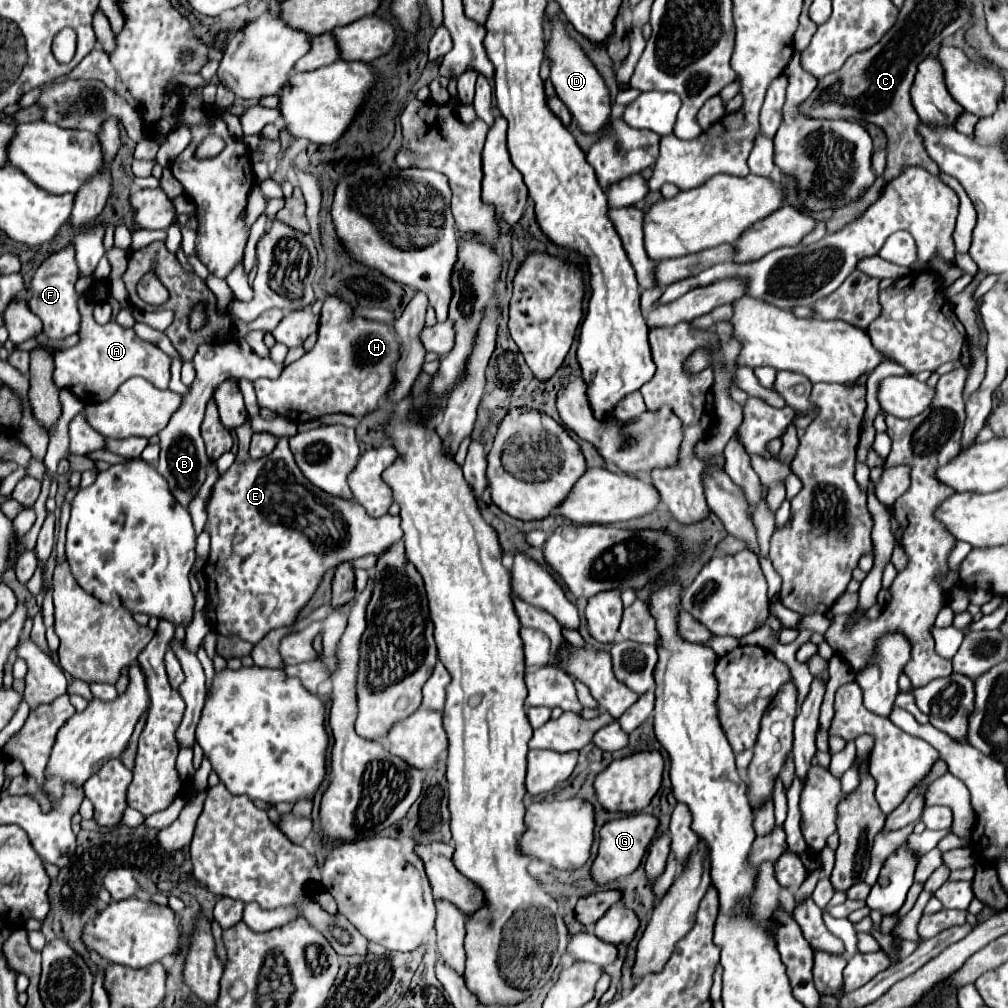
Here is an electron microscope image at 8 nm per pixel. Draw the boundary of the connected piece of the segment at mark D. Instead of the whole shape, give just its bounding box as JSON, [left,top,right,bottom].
[546,19,612,135]

